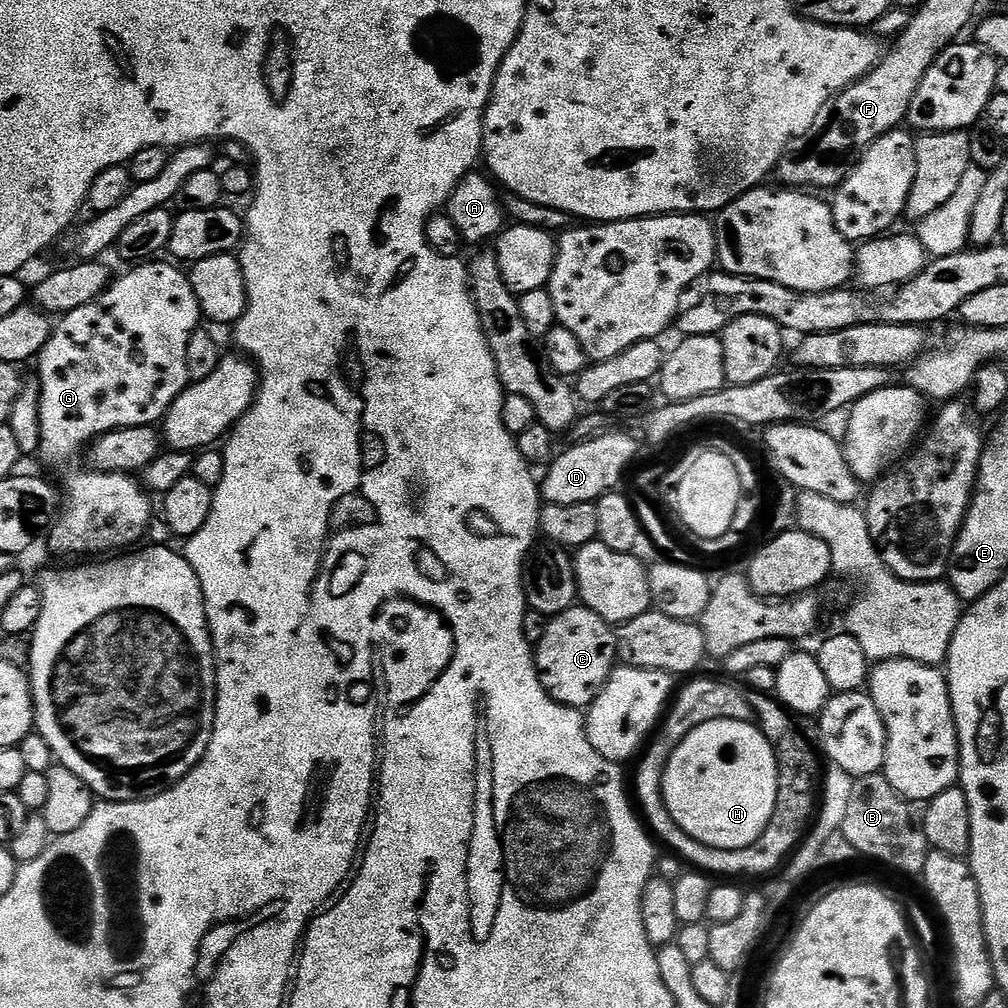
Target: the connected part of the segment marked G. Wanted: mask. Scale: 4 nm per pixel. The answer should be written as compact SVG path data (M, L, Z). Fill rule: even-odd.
M141 262L127 269L125 276L117 275L108 289L94 302L86 306L78 306L70 314L59 317L58 323L52 329L52 337L46 342L46 346L40 352L40 421L42 422L42 442L39 455L45 456L52 464L60 464L71 456L76 456L85 451L97 436L104 436L113 432L116 428L129 428L130 426L159 425L173 402L184 392L190 381L186 370L186 346L190 346L190 338L201 327L202 317L198 298L194 298L194 286L190 286L188 272L175 263L160 264L161 262Z

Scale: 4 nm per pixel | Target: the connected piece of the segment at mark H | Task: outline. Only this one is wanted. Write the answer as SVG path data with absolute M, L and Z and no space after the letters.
M715 720L690 730L674 750L664 775L664 801L685 836L692 837L700 846L738 850L748 848L766 830L776 809L779 785L776 751L759 727L752 722Z

